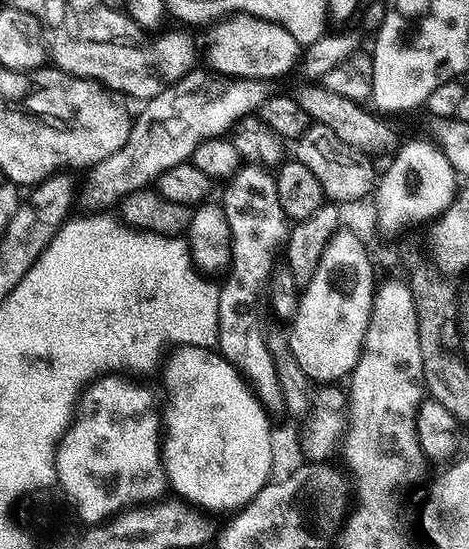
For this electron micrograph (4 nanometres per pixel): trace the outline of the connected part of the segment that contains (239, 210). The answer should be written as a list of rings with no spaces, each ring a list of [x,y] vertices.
[[[261,164],[242,165],[241,169],[236,170],[233,177],[224,183],[225,195],[219,198],[219,205],[224,210],[229,230],[233,233],[233,257],[229,259],[227,273],[224,275],[225,283],[222,281],[219,286],[219,332],[216,349],[221,357],[228,360],[253,387],[254,393],[264,403],[270,415],[281,416],[285,414],[283,392],[279,386],[274,351],[269,350],[269,342],[265,339],[265,326],[261,323],[261,313],[267,310],[267,287],[278,265],[277,254],[279,258],[283,247],[289,241],[291,222],[285,217],[279,204],[276,177],[265,170],[268,169]]]

